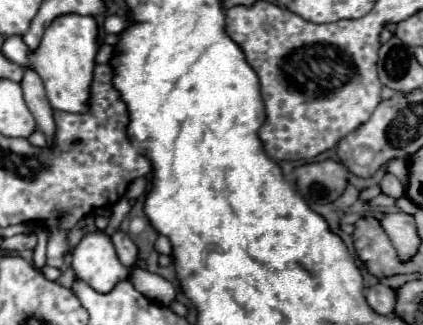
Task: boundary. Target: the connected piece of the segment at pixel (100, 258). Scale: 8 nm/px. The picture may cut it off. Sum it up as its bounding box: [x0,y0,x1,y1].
[71,233,129,293]

